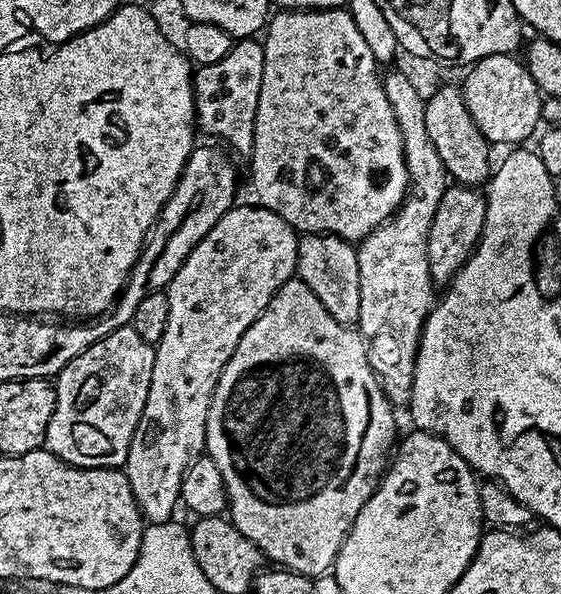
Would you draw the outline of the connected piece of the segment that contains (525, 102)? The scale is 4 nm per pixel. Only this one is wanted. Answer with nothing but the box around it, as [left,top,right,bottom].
[463,53,543,147]

